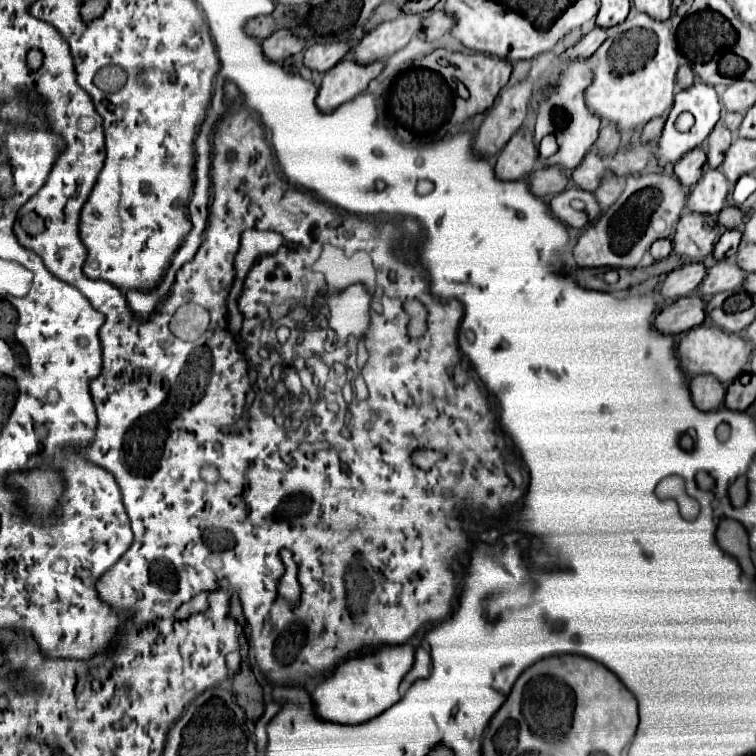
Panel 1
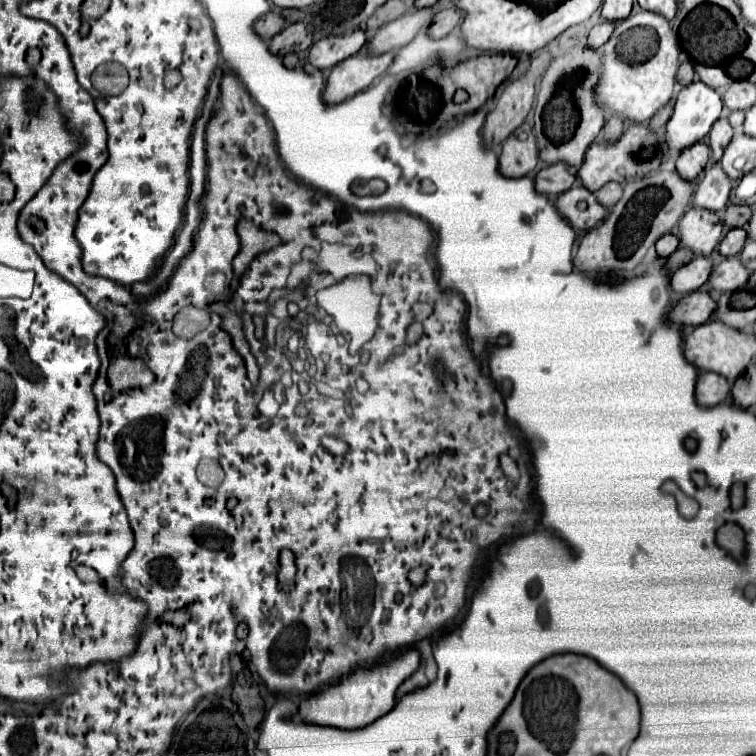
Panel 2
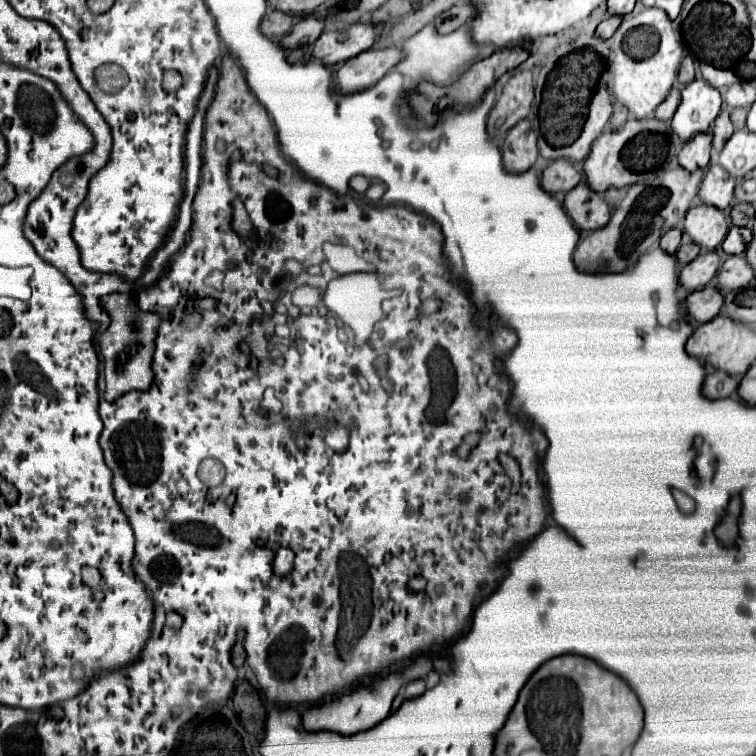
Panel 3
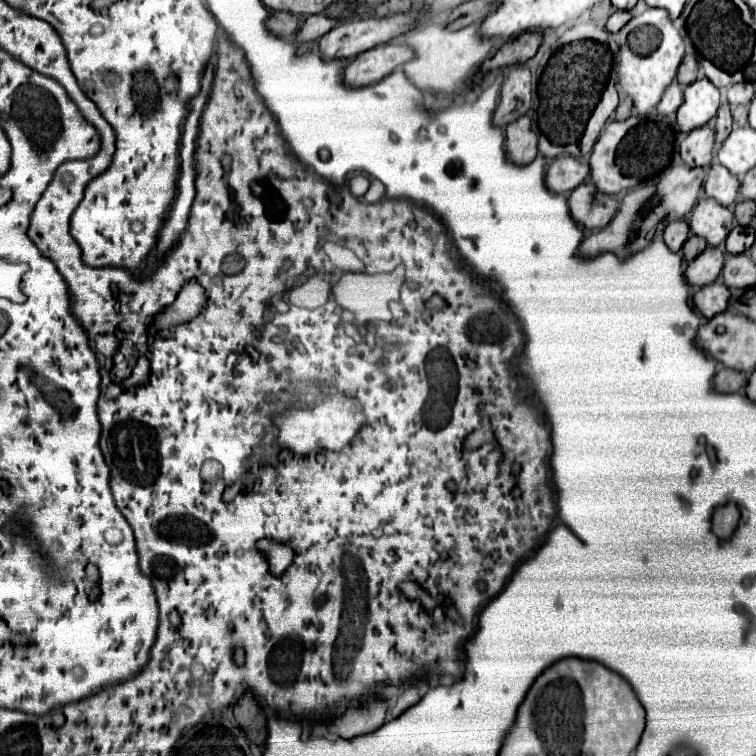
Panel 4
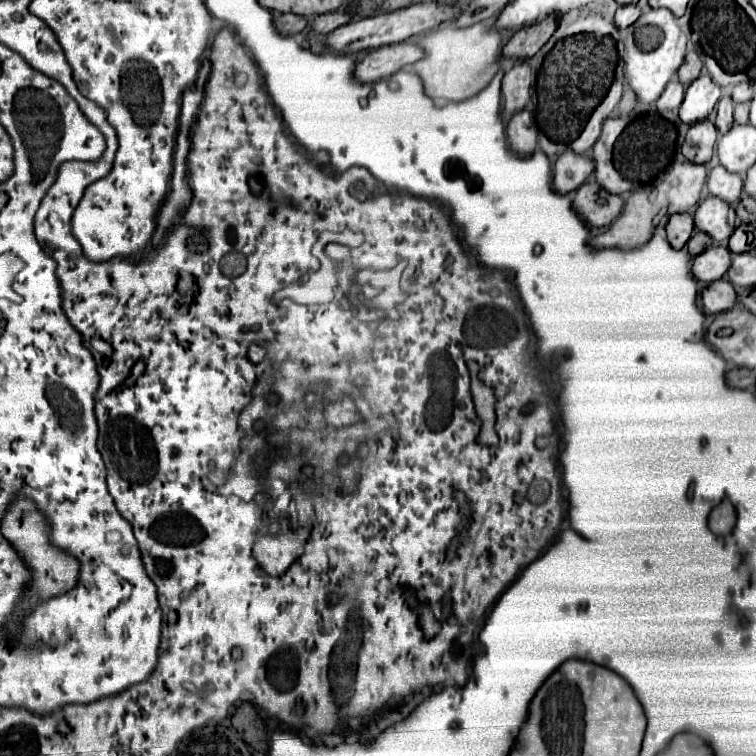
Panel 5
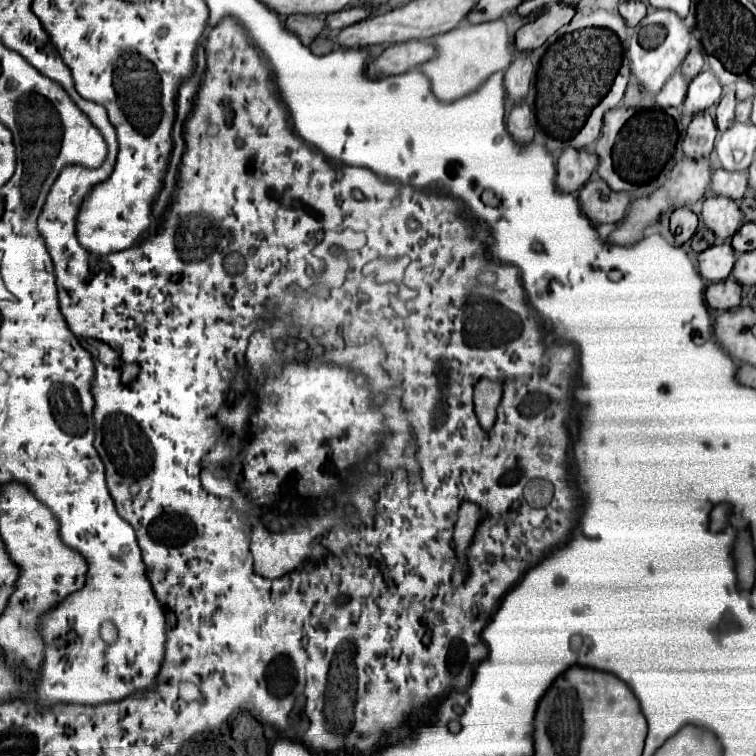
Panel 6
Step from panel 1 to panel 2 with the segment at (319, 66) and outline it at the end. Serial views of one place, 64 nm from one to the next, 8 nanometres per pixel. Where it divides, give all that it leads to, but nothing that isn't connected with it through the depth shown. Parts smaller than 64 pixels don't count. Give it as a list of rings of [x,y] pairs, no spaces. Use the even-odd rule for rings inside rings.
[[[362,30],[348,32],[348,36],[326,36],[324,40],[318,40],[310,48],[308,62],[320,70],[332,68],[334,64],[342,62],[344,58],[358,54],[364,48],[366,40],[368,40],[368,36]]]

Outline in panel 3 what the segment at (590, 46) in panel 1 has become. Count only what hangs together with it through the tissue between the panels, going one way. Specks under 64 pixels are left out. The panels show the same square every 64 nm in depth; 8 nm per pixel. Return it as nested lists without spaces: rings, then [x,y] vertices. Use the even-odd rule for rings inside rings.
[[[610,16],[608,20],[604,20],[604,22],[598,26],[598,36],[600,36],[600,38],[610,38],[610,36],[616,32],[618,26],[620,26],[620,16]]]

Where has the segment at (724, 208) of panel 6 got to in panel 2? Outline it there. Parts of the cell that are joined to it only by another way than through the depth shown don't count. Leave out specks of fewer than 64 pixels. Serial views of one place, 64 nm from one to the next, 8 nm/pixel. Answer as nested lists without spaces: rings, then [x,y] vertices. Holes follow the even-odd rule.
[[[690,208],[678,226],[680,244],[696,254],[710,256],[726,234],[726,224],[720,214],[704,208]]]

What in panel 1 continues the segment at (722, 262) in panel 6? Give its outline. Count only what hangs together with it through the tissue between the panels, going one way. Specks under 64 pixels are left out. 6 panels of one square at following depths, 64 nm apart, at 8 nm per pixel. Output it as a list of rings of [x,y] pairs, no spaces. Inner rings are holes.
[[[688,262],[682,268],[670,272],[662,284],[660,294],[664,298],[680,298],[692,294],[706,276],[704,262]]]

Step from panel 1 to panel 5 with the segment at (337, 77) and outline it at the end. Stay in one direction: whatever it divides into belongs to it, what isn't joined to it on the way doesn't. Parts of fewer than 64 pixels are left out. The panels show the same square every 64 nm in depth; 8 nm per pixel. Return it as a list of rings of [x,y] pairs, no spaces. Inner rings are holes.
[[[398,42],[390,46],[380,46],[356,64],[356,80],[378,82],[396,74],[398,70],[414,64],[424,56],[424,50],[414,42]]]

